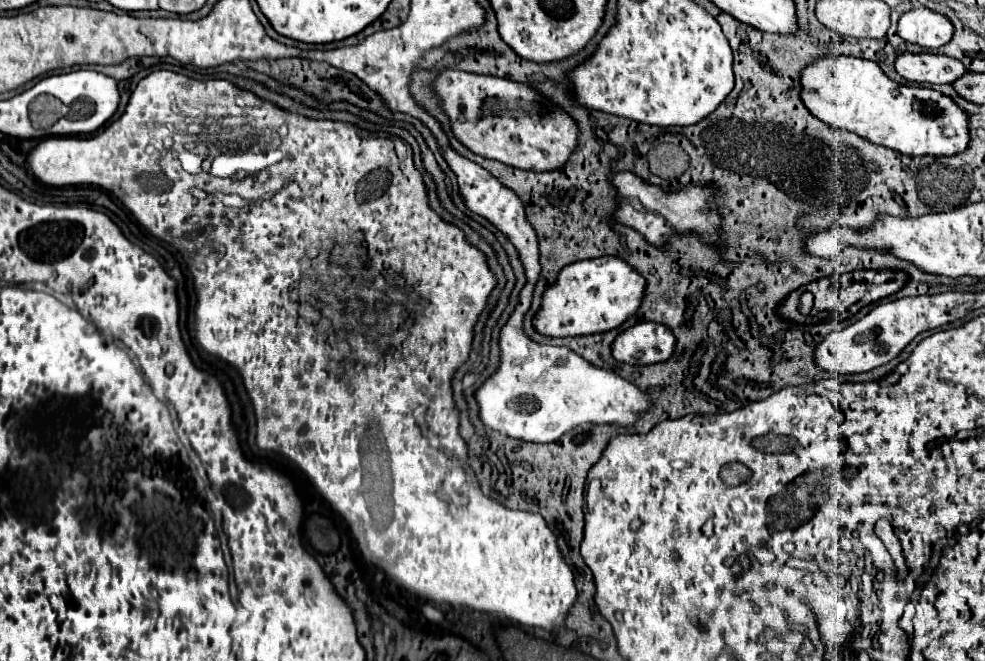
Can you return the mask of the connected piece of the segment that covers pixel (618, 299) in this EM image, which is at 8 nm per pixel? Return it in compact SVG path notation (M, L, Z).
M598 257L566 265L556 283L542 295L542 305L536 311L532 325L546 337L574 337L610 331L626 321L640 307L646 281L618 257Z

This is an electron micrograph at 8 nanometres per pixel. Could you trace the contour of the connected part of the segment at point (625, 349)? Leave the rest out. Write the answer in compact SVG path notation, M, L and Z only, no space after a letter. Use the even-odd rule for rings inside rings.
M638 323L612 341L612 357L628 365L662 363L674 353L674 335L662 323Z

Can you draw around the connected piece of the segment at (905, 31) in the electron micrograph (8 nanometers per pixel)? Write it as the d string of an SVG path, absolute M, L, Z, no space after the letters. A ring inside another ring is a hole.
M926 7L912 9L898 21L898 35L908 43L916 43L926 49L946 45L952 39L952 33L952 23L944 15L934 13Z

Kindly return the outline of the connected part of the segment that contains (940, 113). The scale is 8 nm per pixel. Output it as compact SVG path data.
M838 55L838 57L818 57L802 69L800 73L800 97L806 109L824 123L838 129L852 131L876 145L890 147L904 155L956 155L968 147L968 119L966 113L946 95L928 87L908 87L900 85L884 75L884 71L874 63L860 57Z

